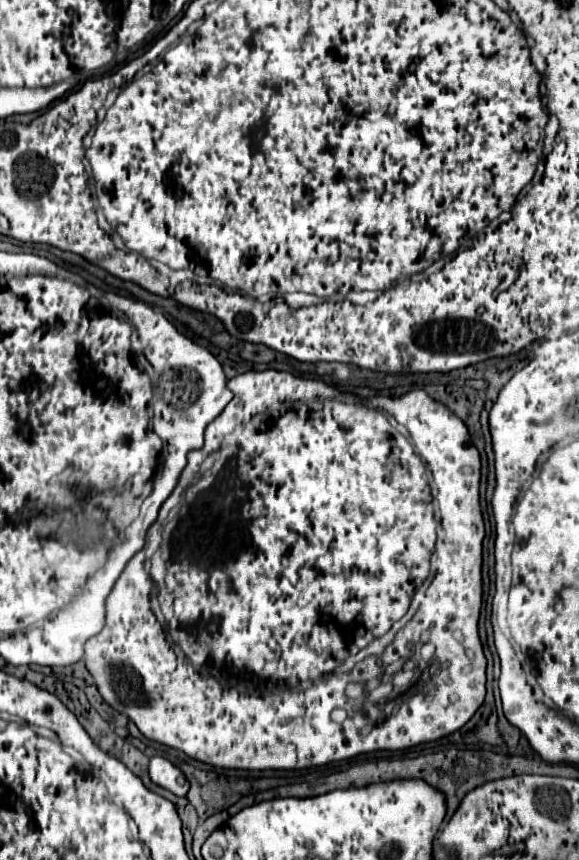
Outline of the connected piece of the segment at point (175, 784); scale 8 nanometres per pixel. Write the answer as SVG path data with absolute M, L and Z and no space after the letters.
M159 756L151 758L149 776L157 786L173 792L175 796L187 796L189 792L189 782L185 774L165 758L159 758Z

